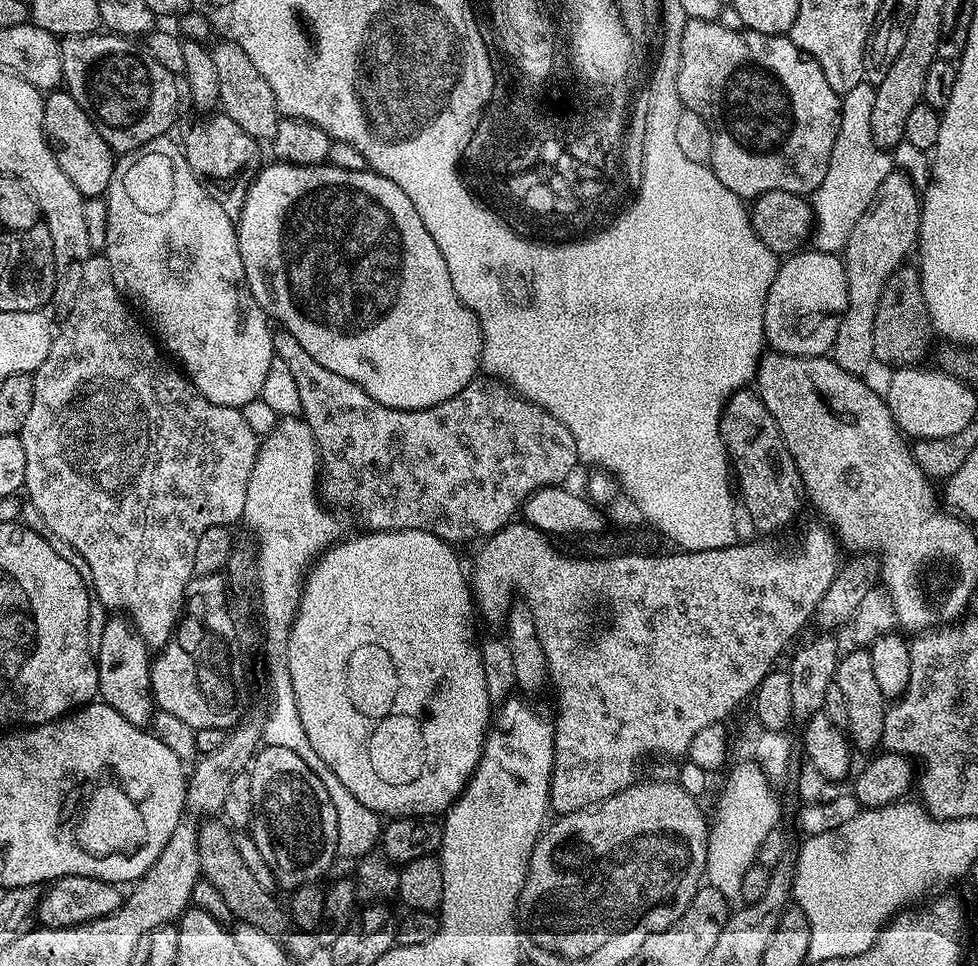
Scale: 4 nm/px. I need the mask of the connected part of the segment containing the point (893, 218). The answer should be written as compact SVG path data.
M894 170L882 182L872 205L858 218L843 250L842 259L848 269L848 305L840 318L838 334L832 343L831 359L842 370L864 374L874 364L874 314L878 314L878 298L897 268L905 263L908 251L915 249L920 235L920 206L917 185L903 172Z

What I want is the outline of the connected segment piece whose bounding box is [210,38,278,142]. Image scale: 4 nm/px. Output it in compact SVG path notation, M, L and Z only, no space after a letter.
M231 38L220 40L210 48L214 58L214 66L218 66L218 94L220 95L219 107L223 115L234 118L246 134L250 134L258 142L264 142L272 135L272 130L276 126L278 119L278 109L276 101L272 98L272 92L268 88L268 83L254 70L254 62L246 58L246 50L238 46Z

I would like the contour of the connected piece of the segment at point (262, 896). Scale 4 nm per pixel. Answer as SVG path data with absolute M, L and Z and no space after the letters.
M208 818L199 825L198 858L203 879L215 886L222 898L226 898L226 906L237 921L258 926L258 930L280 934L284 928L284 920L286 924L285 909L280 909L279 902L272 897L273 893L258 886L254 874L246 870L246 862L242 862L242 854L236 845L233 829L223 819Z

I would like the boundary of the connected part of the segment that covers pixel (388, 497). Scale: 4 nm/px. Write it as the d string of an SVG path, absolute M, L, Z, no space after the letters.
M273 331L272 350L276 358L286 362L298 388L299 415L314 434L320 457L318 488L323 499L329 505L349 508L344 510L356 515L368 532L422 530L453 546L460 546L463 540L483 541L507 526L530 494L563 485L580 460L574 434L554 414L516 395L499 378L477 378L438 406L407 412L374 402L362 386L314 362L294 334Z

